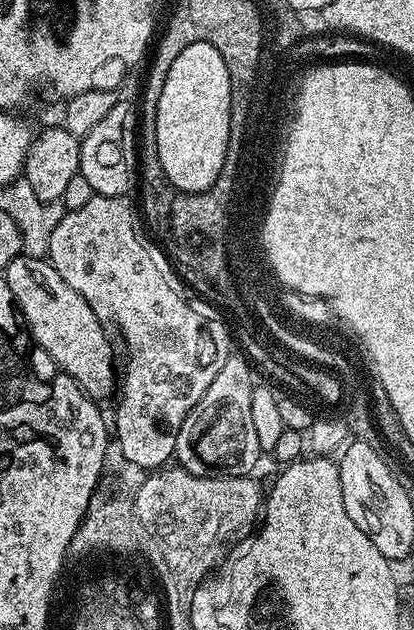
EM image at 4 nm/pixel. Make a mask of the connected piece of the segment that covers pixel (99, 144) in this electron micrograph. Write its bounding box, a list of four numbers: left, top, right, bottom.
[79,100,139,196]

